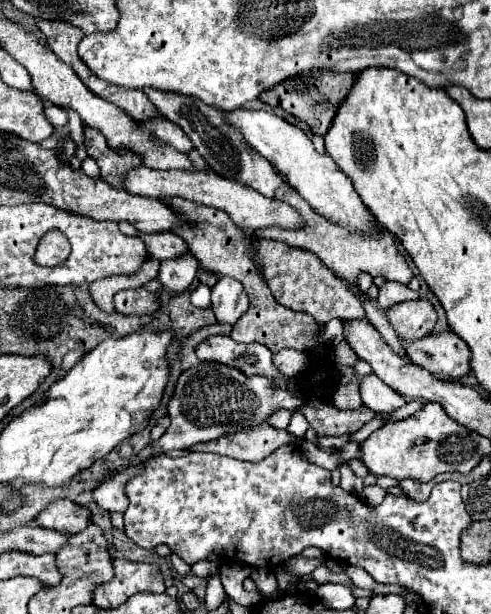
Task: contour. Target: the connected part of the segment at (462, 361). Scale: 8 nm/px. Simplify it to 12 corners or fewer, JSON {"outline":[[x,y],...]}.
{"outline":[[454,332],[402,342],[410,360],[458,382],[470,350]]}

